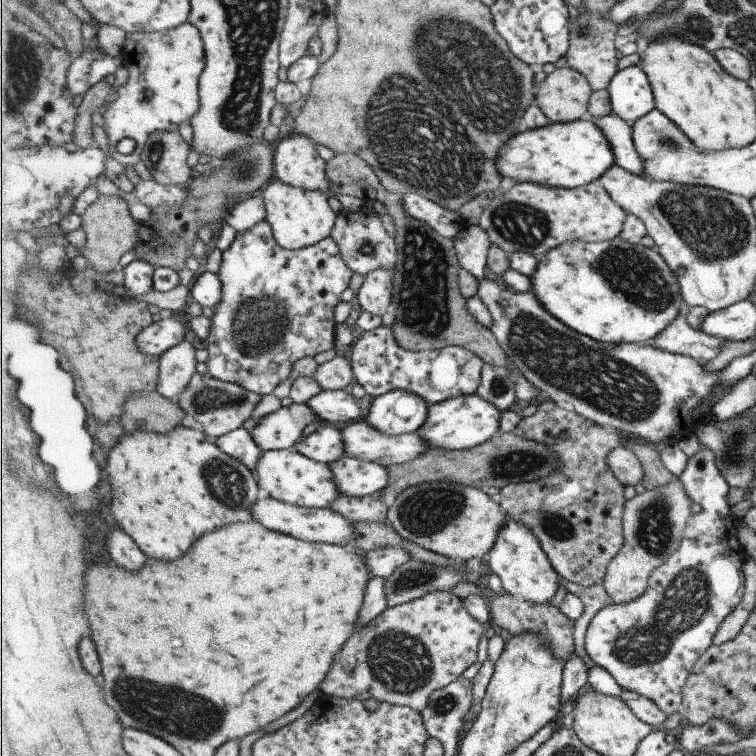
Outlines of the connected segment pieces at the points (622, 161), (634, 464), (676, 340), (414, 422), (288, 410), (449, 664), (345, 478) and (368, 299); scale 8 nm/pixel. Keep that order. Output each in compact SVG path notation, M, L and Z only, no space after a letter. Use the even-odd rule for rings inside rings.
M611 112L607 116L601 118L592 118L596 125L601 126L601 130L606 131L607 138L610 138L610 145L614 147L615 158L617 164L623 166L625 170L645 175L645 162L639 156L633 140L633 128L625 118Z
M619 445L609 454L609 468L613 474L627 486L637 486L644 482L645 470L637 454L623 445Z
M681 312L677 318L657 338L649 342L657 350L673 354L692 356L699 360L717 358L723 350L723 339L709 336L693 328L687 322L687 312Z
M392 390L368 401L369 413L365 420L383 434L413 434L427 422L430 405L427 399L411 391Z
M293 402L288 407L281 407L277 412L263 417L259 425L249 432L253 434L253 440L259 444L261 450L290 449L301 439L307 426L321 422L324 420L307 403Z
M450 591L431 592L407 604L388 608L347 641L334 668L323 682L321 691L332 697L408 706L421 713L427 708L431 695L436 690L449 686L457 678L461 678L467 668L476 665L479 642L486 629L486 624L467 612L463 599Z
M344 455L331 464L335 473L335 482L343 495L368 497L384 492L390 485L390 467L378 462L365 462L355 456Z
M385 266L369 273L364 277L364 282L357 290L357 300L361 303L363 310L383 316L387 314L391 302L394 302L394 278L393 270L387 270Z

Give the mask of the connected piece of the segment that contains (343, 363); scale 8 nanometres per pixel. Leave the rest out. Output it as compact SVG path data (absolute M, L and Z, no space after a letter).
M341 354L319 365L314 377L325 391L338 391L347 388L353 382L354 367L352 362Z

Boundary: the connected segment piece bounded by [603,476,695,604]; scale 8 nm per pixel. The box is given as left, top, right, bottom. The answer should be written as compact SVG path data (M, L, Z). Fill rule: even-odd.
M679 476L669 484L661 484L659 488L645 488L644 492L627 500L624 510L625 546L610 562L603 584L610 602L629 604L646 592L655 570L667 564L667 559L683 544L687 522L695 518L695 511L691 512L692 503L695 500L687 494Z

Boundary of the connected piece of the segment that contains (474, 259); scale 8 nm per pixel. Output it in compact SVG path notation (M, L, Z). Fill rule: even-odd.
M467 225L454 239L462 268L472 274L480 285L490 274L488 252L492 242L481 225Z

